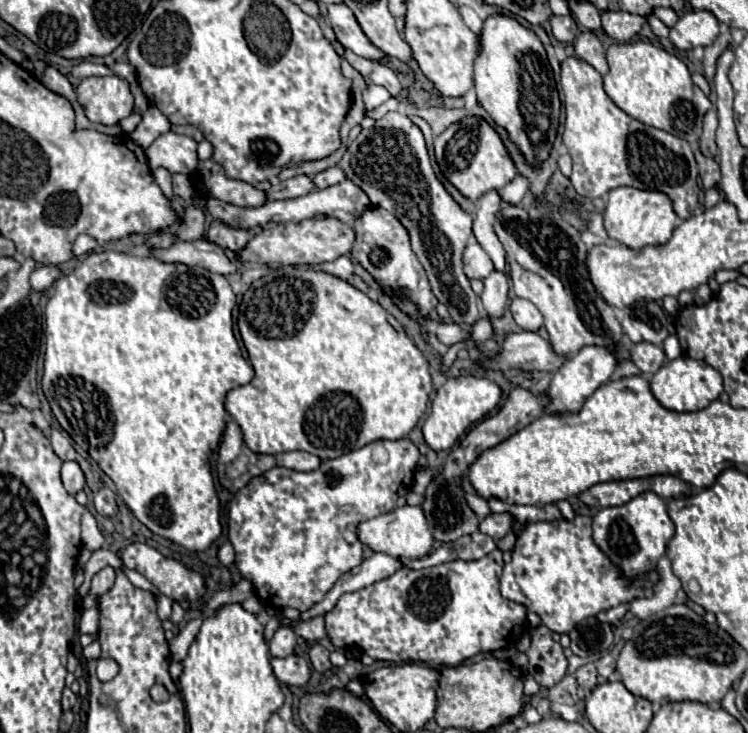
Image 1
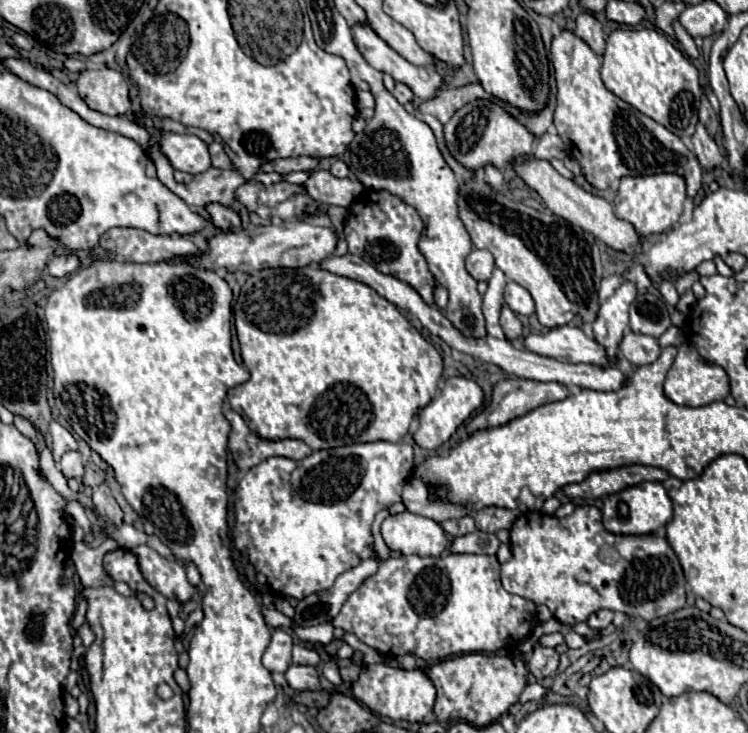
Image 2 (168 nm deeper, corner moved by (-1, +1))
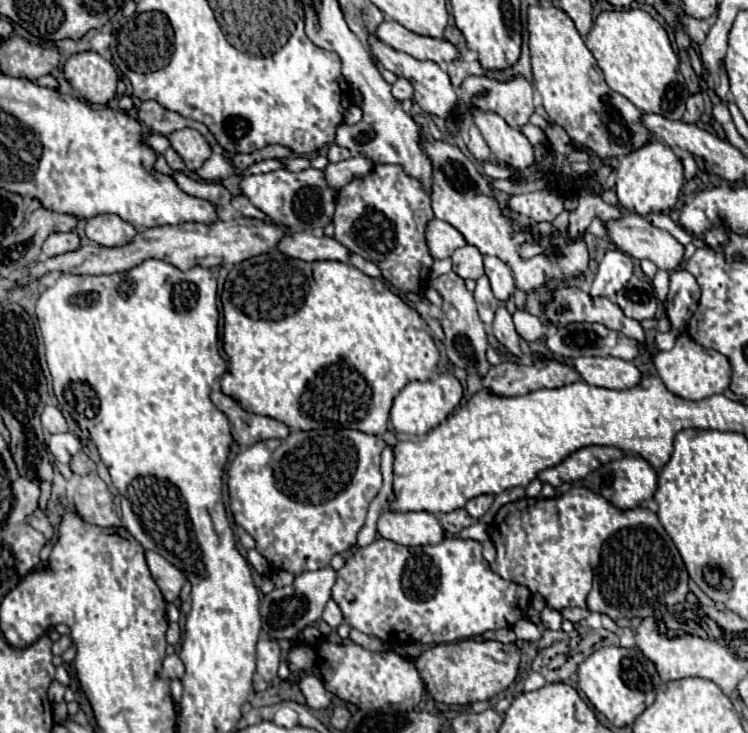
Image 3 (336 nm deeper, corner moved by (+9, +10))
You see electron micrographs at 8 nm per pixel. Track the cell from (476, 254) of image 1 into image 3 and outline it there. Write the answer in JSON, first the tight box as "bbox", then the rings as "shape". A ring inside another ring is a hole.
{"bbox":[452,244,484,280],"shape":[[[466,244],[464,248],[458,248],[452,254],[452,262],[454,262],[454,272],[460,278],[472,278],[478,280],[480,276],[484,276],[484,266],[482,266],[482,254],[478,252],[478,248]]]}

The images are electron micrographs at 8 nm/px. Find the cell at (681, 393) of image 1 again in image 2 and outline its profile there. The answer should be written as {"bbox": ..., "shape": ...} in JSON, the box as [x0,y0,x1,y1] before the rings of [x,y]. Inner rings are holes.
{"bbox":[664,343,730,407],"shape":[[[682,343],[678,347],[676,359],[674,359],[674,363],[672,363],[672,367],[670,367],[668,375],[666,375],[664,393],[676,405],[702,407],[702,405],[714,403],[714,401],[724,401],[726,395],[730,393],[730,385],[728,385],[728,375],[726,375],[726,371],[722,367],[706,363],[692,345]]]}

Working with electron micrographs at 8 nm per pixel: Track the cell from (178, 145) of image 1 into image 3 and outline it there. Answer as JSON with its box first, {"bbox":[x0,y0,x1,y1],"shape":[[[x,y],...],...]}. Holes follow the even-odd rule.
{"bbox":[168,128,210,170],"shape":[[[182,128],[182,130],[172,132],[168,136],[168,140],[170,140],[172,148],[184,158],[188,170],[202,168],[202,164],[210,156],[210,144],[206,142],[206,138],[198,130]]]}

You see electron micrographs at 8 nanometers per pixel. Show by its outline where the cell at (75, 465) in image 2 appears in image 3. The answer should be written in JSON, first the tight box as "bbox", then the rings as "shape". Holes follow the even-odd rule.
{"bbox":[48,432,82,464],"shape":[[[64,432],[64,434],[52,434],[48,440],[48,448],[58,462],[68,464],[70,458],[82,448],[82,444],[80,444],[80,438]]]}

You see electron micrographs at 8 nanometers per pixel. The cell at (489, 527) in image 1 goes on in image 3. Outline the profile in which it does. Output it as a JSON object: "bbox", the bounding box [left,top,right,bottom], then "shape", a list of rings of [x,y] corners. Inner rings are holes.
{"bbox":[466,494,494,518],"shape":[[[492,494],[476,496],[476,498],[472,498],[472,500],[468,500],[468,502],[466,502],[466,510],[468,510],[468,514],[470,514],[470,516],[480,518],[480,516],[484,516],[484,514],[488,512],[488,508],[492,506],[492,500],[494,500],[494,496],[492,496]]]}

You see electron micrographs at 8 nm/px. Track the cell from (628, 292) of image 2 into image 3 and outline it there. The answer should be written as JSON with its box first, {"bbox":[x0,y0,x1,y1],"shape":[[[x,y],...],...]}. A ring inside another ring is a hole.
{"bbox":[590,248,634,298],"shape":[[[618,248],[608,250],[604,254],[604,258],[600,260],[598,274],[596,274],[596,280],[592,284],[590,294],[612,298],[630,280],[632,270],[634,270],[632,258],[626,252],[622,252]]]}

